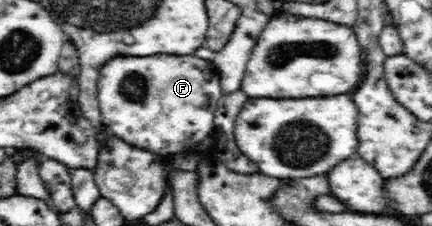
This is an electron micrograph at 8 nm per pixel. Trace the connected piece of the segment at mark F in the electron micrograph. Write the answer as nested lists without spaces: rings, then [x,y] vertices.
[[[196,55],[124,56],[120,60],[104,64],[98,82],[98,104],[102,113],[102,124],[110,133],[135,148],[152,150],[152,153],[166,157],[166,154],[172,156],[174,152],[196,148],[200,141],[215,135],[215,112],[223,96],[223,88],[210,61],[200,60]]]

